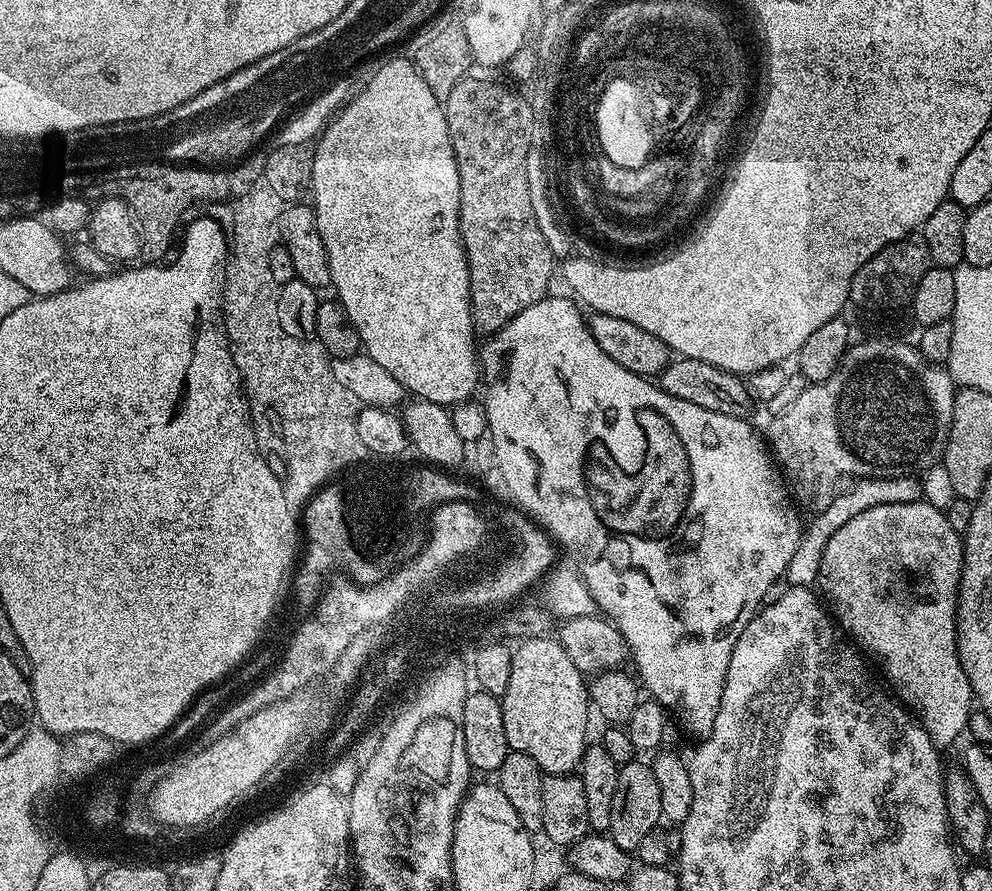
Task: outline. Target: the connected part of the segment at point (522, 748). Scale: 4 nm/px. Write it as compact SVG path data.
M559 639L551 643L532 641L517 652L506 694L500 697L502 726L506 726L509 749L530 754L541 772L567 776L580 767L588 736L588 684L585 673L570 662Z

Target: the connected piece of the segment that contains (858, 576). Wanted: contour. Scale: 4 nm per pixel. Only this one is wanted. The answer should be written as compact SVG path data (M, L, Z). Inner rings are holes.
M923 498L914 502L870 506L870 510L854 514L854 518L850 518L850 522L826 542L820 567L823 595L826 600L828 595L827 603L830 608L832 603L831 611L839 627L845 633L848 631L847 635L869 657L876 656L877 662L884 667L885 678L892 683L891 691L907 705L940 750L950 747L960 735L967 733L968 719L974 711L970 678L966 678L966 670L962 670L956 645L956 603L963 569L961 533L950 526L943 511Z

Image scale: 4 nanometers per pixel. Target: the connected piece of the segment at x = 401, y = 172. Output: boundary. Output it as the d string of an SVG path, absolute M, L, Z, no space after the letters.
M398 58L394 64L389 64L388 68L384 68L384 71L380 72L379 76L376 76L372 81L371 88L368 88L367 92L360 97L360 100L356 101L356 104L346 106L342 108L338 115L328 124L326 128L319 133L319 137L315 143L315 154L313 156L313 164L316 165L315 169L315 184L316 188L313 191L316 193L316 221L318 222L318 234L322 234L322 246L326 246L326 258L330 262L330 278L332 283L330 285L335 299L340 301L341 306L346 310L346 314L350 314L350 322L354 322L354 330L358 330L360 335L361 349L368 356L378 362L379 366L382 366L383 370L386 370L391 377L396 378L398 382L404 387L405 393L411 394L413 397L421 400L428 400L432 404L443 404L445 406L455 406L463 404L466 400L473 399L474 393L477 391L478 385L482 380L482 369L478 363L478 340L474 335L474 329L472 327L472 307L470 306L470 274L468 273L468 263L466 262L466 254L464 253L464 243L460 237L460 187L458 186L458 162L454 158L454 150L452 149L452 143L450 142L450 134L448 133L448 127L446 126L446 118L444 117L444 105L441 100L432 93L430 86L426 86L426 82L422 82L422 74L418 74L418 70L412 65L411 60L407 58Z

